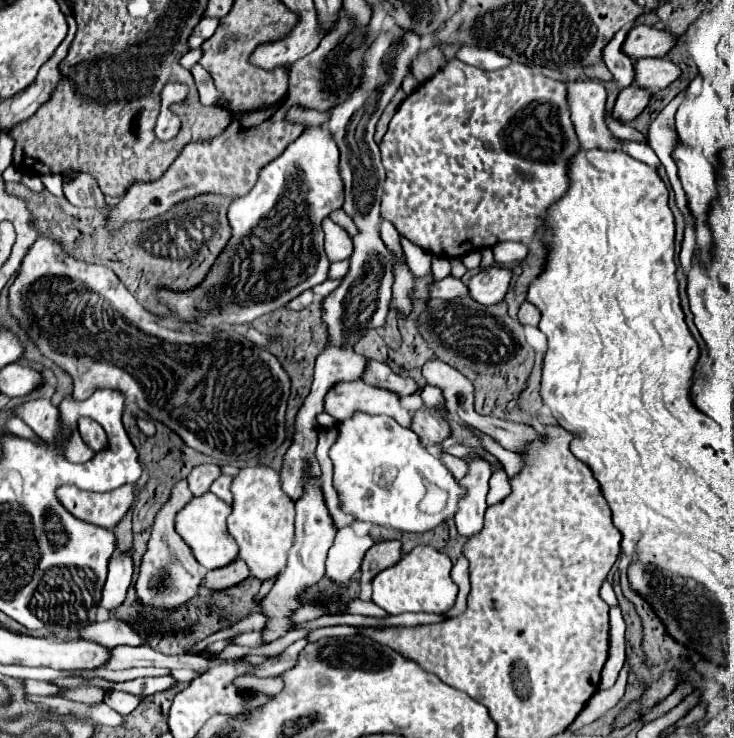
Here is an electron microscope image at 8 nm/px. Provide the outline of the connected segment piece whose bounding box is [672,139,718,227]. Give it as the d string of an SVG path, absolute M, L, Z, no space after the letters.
M678 139L672 159L678 165L678 177L688 195L688 205L694 215L696 227L704 225L706 211L710 209L710 201L718 195L716 175L712 163L702 155L700 147L688 147L682 139Z

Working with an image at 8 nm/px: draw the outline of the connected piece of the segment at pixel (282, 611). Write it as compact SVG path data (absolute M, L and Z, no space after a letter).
M310 465L304 467L304 493L296 501L296 539L288 553L288 565L278 575L272 591L264 599L264 613L270 617L268 627L262 631L262 637L266 643L286 635L292 629L292 621L288 621L288 615L298 609L298 595L306 587L318 583L324 577L324 559L328 555L328 547L332 547L332 539L336 535L336 527L332 523L332 517L328 513L320 481L310 473Z

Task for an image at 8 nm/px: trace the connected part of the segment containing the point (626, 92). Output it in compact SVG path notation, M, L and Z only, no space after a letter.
M630 85L630 87L622 89L618 99L616 99L616 105L612 109L612 117L616 121L630 123L632 119L636 119L644 111L644 107L650 101L650 95L652 95L652 91L640 89L636 85Z

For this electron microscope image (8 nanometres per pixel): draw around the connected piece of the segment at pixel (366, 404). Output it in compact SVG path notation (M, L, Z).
M364 381L336 383L324 397L324 411L338 421L350 417L354 411L364 411L370 415L388 415L404 427L410 427L412 423L410 413L400 407L392 391L366 385Z

